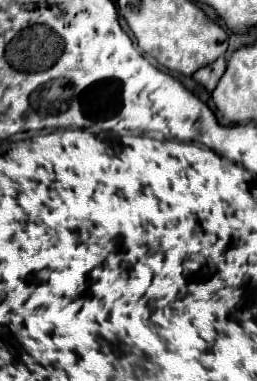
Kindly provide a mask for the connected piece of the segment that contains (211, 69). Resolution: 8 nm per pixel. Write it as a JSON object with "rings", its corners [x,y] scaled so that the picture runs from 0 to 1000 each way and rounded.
{"rings":[[[860,147],[860,152],[844,152],[837,163],[774,178],[774,184],[751,194],[751,205],[821,241],[821,231],[837,231],[837,220],[852,215],[852,199],[868,199],[868,189],[875,189],[875,152]]]}

